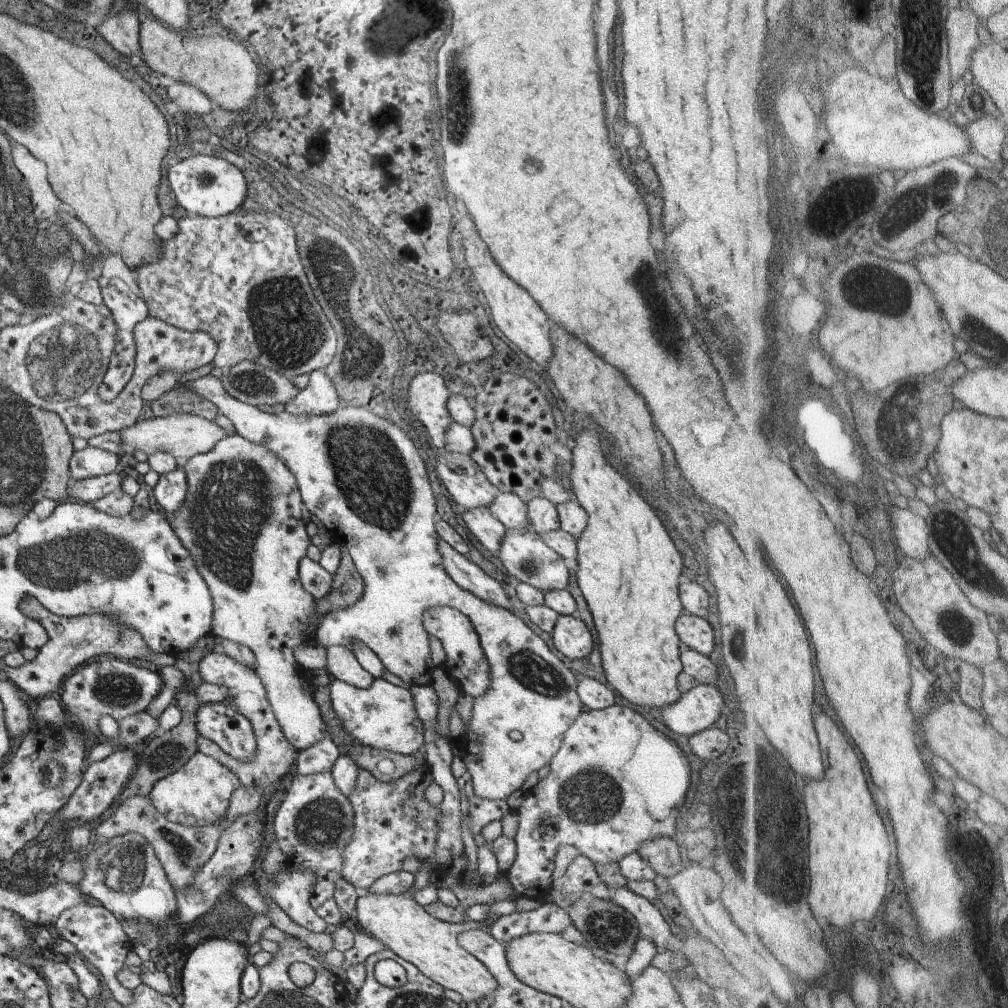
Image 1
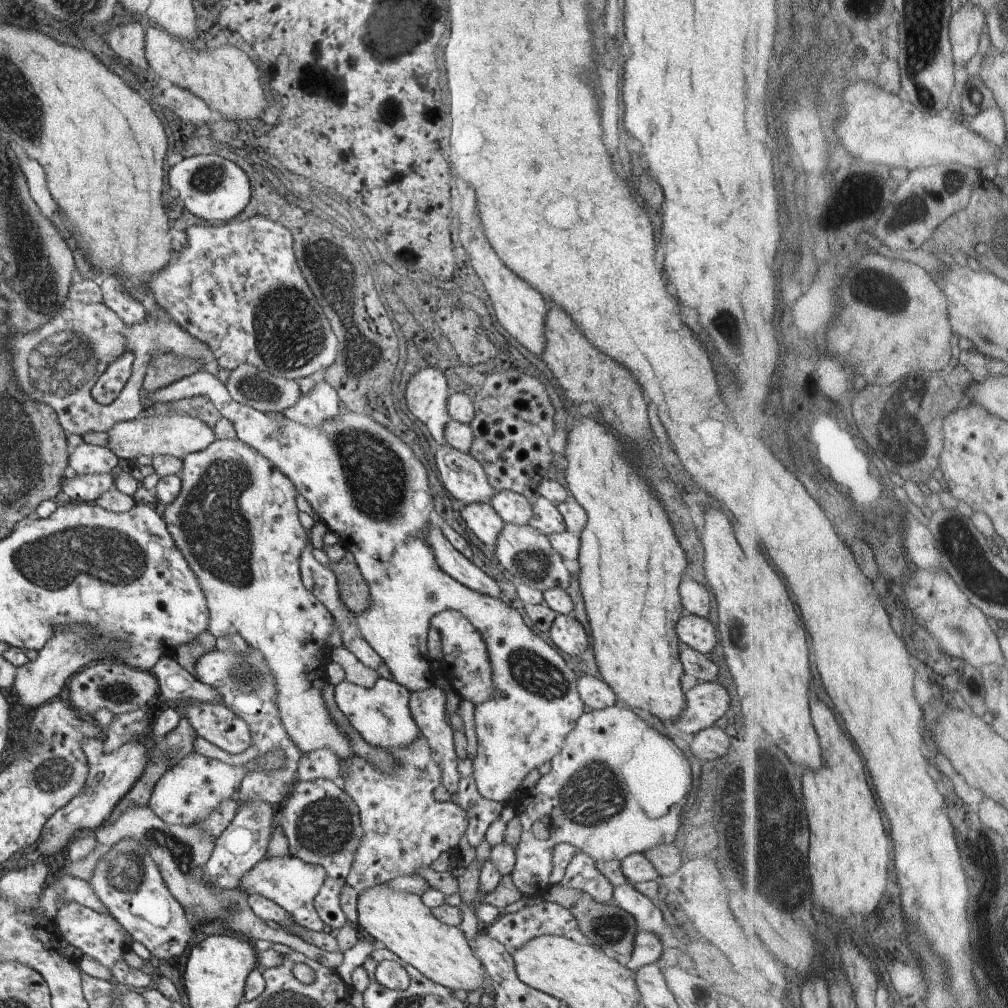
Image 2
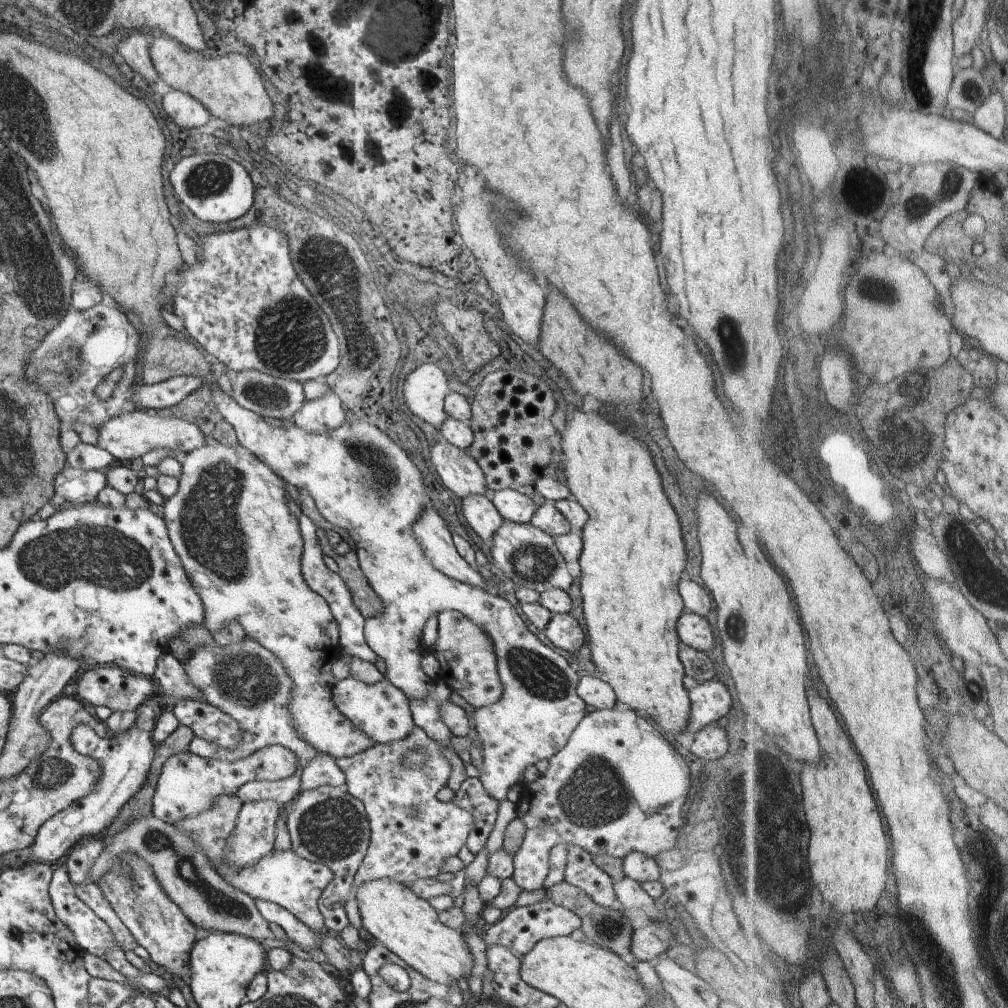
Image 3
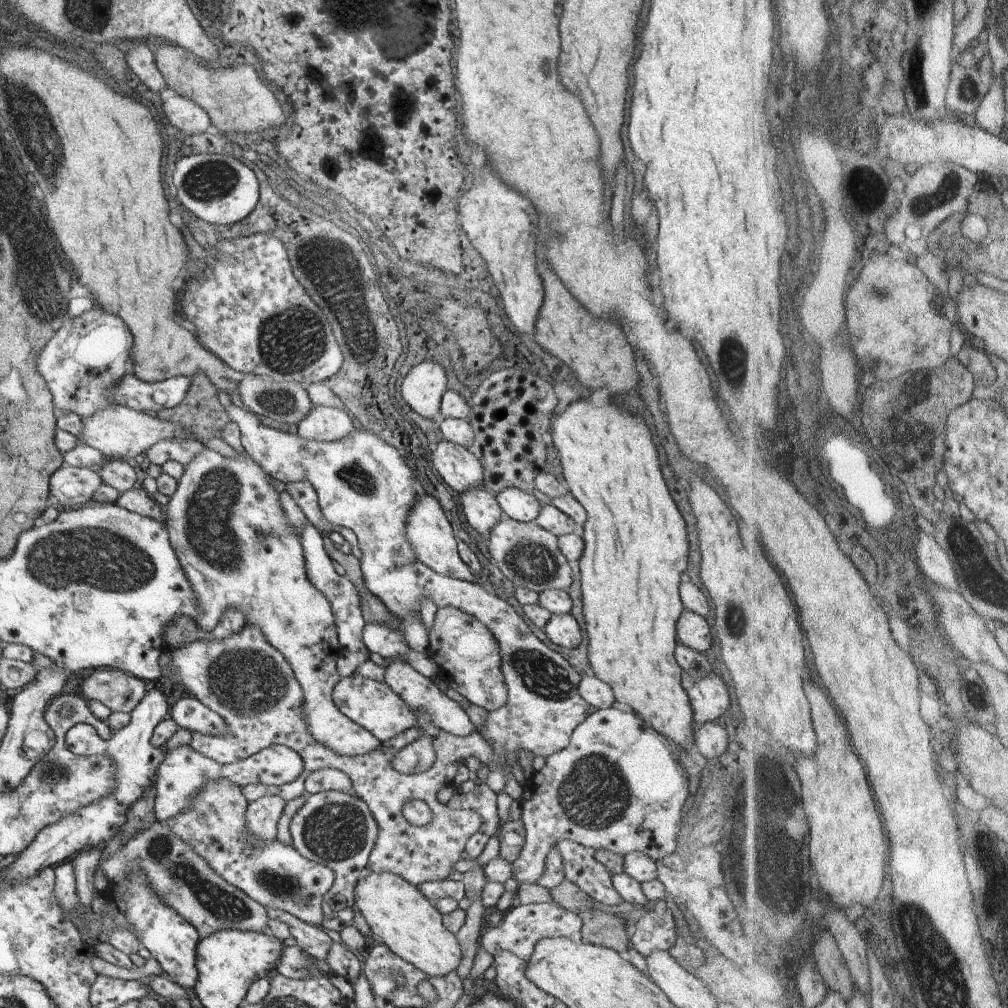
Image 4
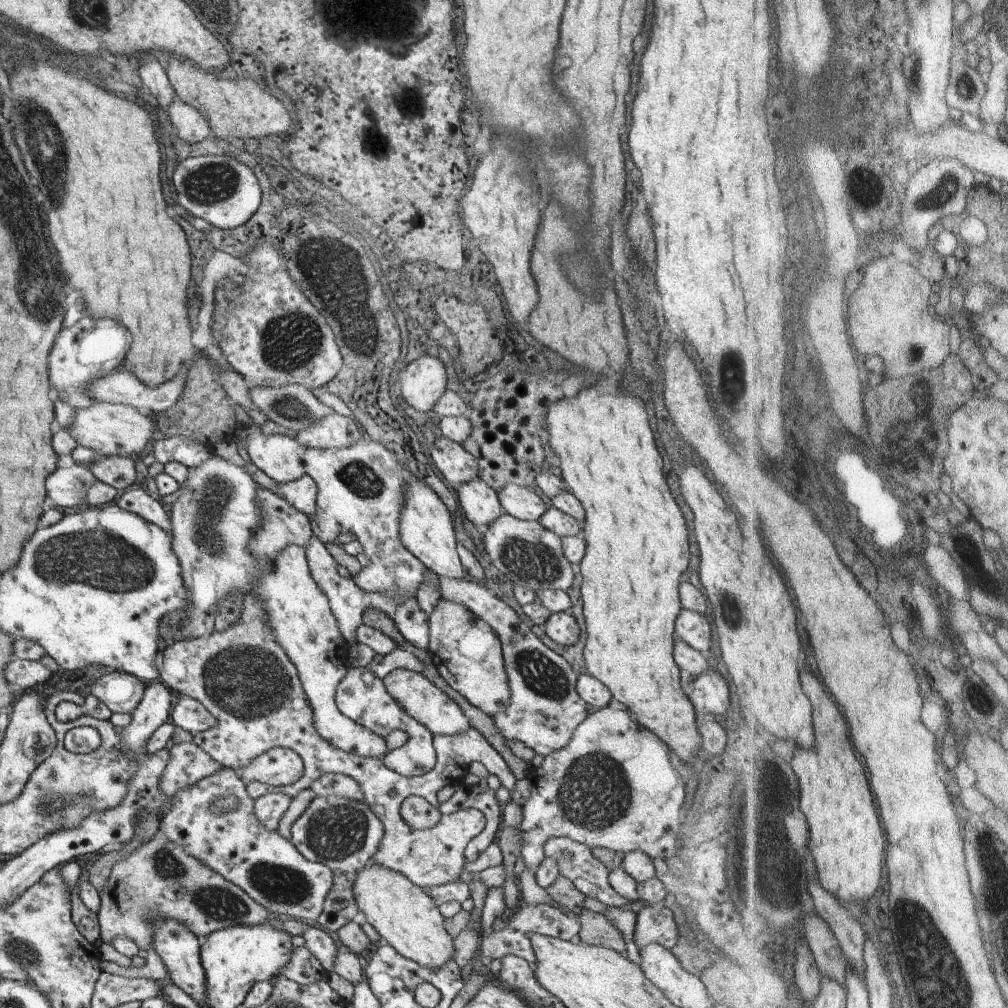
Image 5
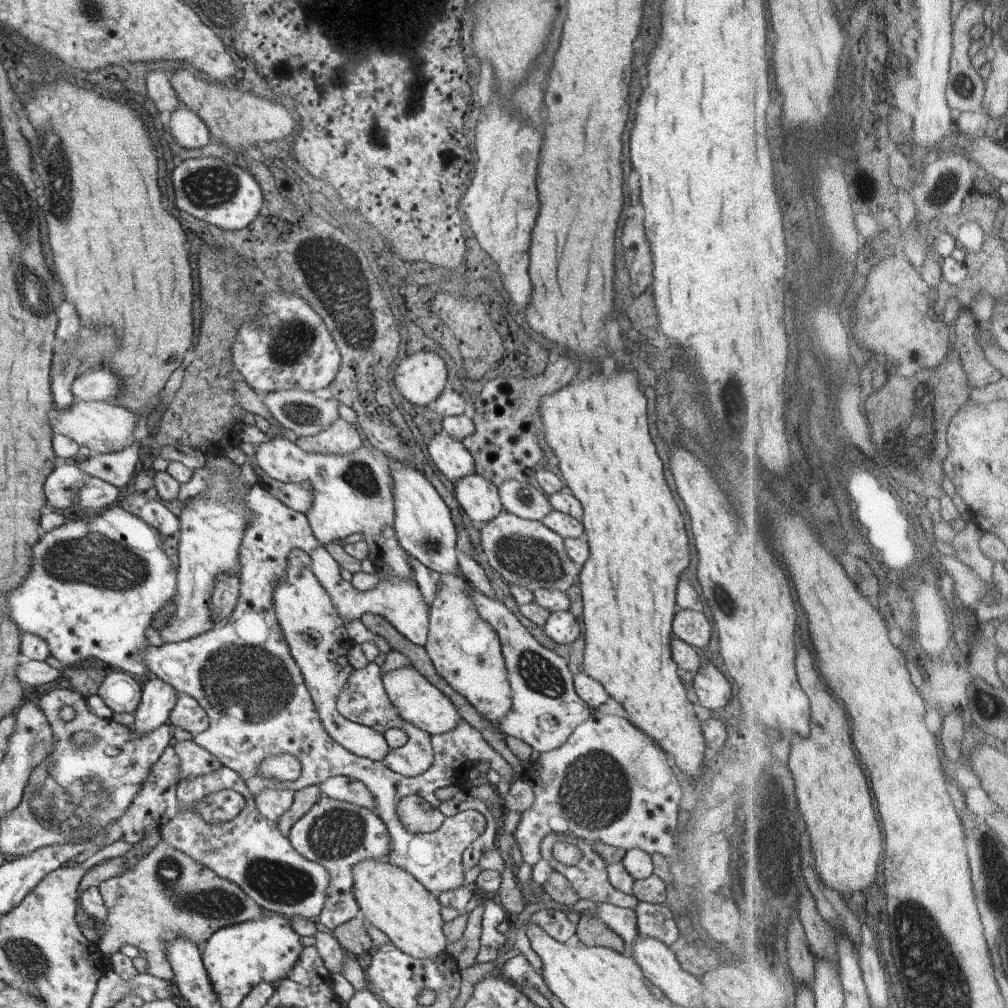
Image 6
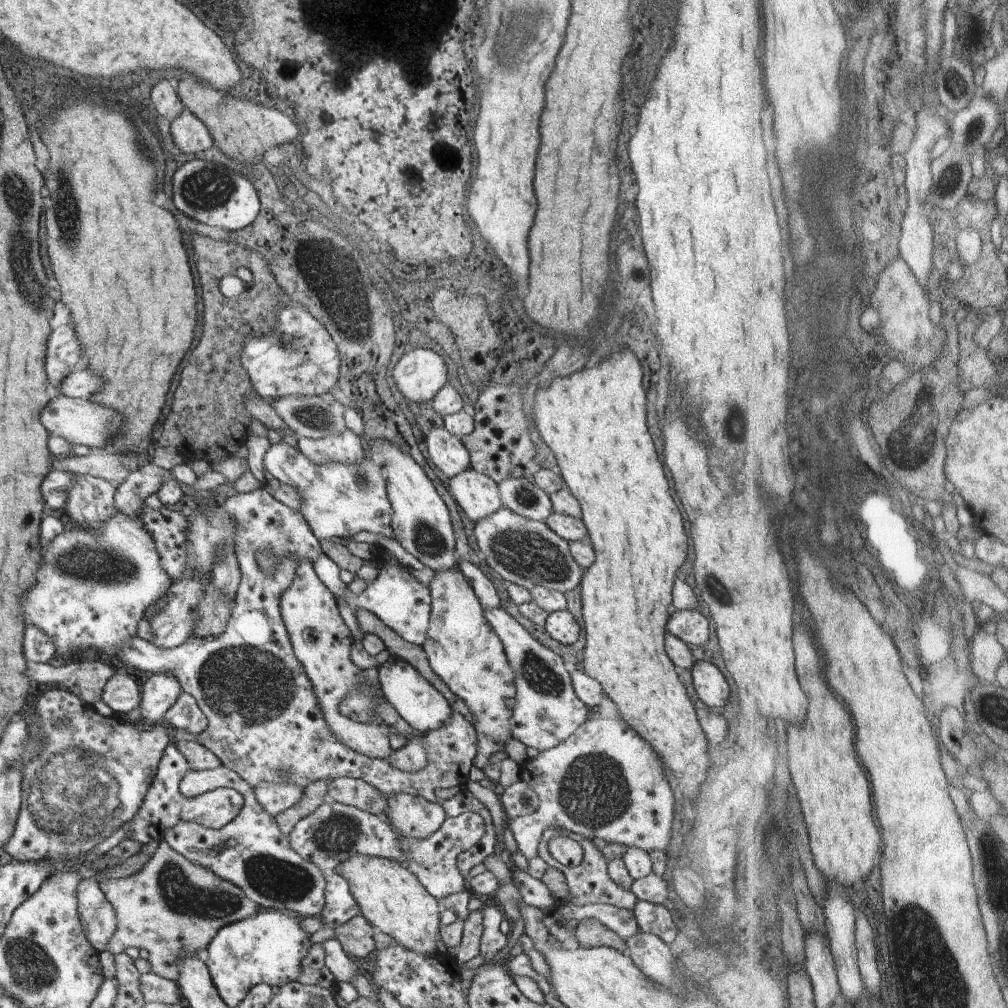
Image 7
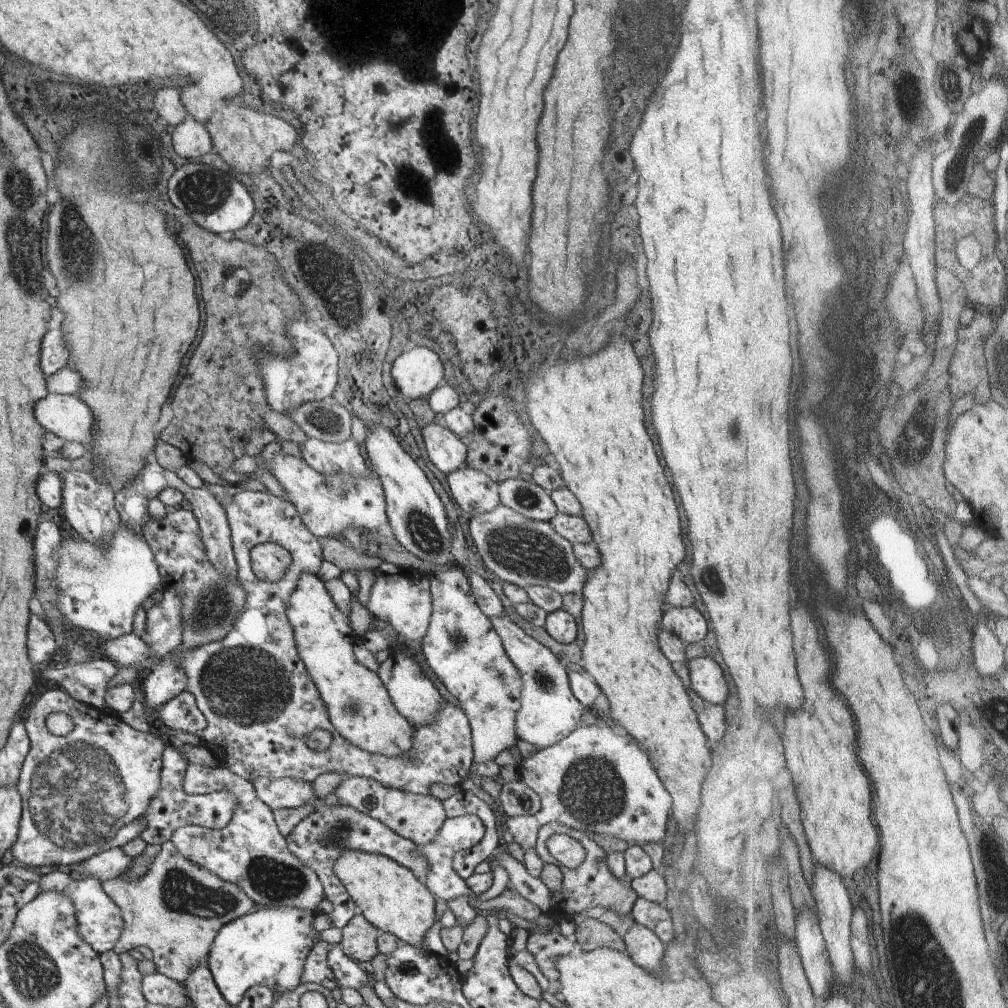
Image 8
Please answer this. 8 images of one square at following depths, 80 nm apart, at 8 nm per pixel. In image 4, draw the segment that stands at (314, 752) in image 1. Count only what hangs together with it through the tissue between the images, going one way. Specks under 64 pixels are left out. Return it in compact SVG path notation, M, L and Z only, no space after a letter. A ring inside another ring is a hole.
M320 768L308 774L304 787L305 792L318 794L318 792L327 792L330 790L356 796L350 778L336 768Z

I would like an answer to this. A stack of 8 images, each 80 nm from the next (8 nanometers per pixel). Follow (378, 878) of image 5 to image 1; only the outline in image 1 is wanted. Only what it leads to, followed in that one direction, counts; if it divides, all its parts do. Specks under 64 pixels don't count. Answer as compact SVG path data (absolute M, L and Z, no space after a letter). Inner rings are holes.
M411 891L398 895L360 893L353 925L380 940L443 989L458 992L466 1003L492 998L498 988L496 978L488 968L458 944L464 926L433 918L413 900Z

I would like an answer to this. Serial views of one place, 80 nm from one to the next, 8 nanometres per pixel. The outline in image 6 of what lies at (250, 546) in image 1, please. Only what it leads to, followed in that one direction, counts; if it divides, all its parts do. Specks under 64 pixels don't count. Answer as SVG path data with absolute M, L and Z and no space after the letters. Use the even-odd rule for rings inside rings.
M209 469L213 474L213 480L208 484L208 488L202 493L202 498L194 498L190 504L186 505L179 518L179 533L181 540L178 541L179 566L177 568L177 589L173 596L174 613L167 619L164 628L159 630L162 642L177 643L199 634L205 633L214 628L214 622L210 618L210 598L213 592L213 584L216 577L222 573L236 573L240 570L239 548L242 542L245 526L249 521L249 510L241 502L241 498L249 491L249 487L244 486L240 476L234 480L228 480L225 475L218 473L215 469ZM292 549L285 578L275 586L273 601L276 616L289 644L292 658L298 663L307 689L317 708L326 732L341 747L361 757L382 761L392 747L385 735L376 729L355 723L337 711L337 698L355 668L347 659L354 644L328 591L320 584L311 569L311 556L300 549Z

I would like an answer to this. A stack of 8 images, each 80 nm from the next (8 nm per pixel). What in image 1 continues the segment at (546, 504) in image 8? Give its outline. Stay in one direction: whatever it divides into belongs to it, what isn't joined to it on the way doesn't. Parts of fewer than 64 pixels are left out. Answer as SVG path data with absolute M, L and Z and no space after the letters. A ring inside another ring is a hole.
M498 492L489 509L506 530L531 529L528 520L528 505L517 494Z

